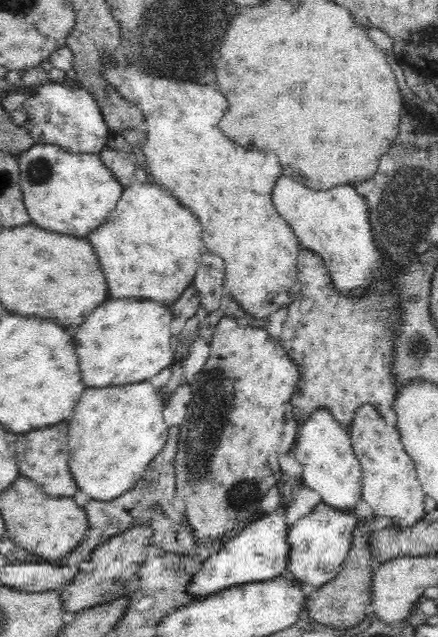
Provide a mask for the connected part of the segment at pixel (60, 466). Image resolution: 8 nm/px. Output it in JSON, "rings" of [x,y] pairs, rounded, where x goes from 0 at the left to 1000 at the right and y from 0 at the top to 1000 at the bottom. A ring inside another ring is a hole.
{"rings":[[[137,662],[105,675],[78,675],[41,681],[41,730],[46,746],[82,758],[107,777],[119,780],[167,780],[180,769],[155,735],[155,666]]]}

